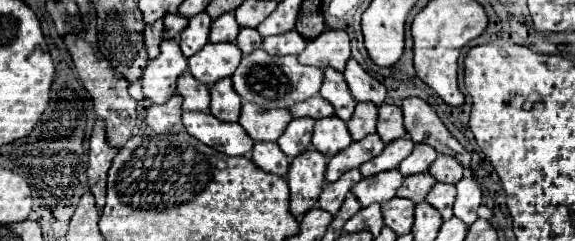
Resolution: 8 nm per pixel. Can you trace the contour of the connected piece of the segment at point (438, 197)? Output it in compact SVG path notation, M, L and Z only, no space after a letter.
M436 183L430 193L426 195L426 203L430 203L434 209L440 211L442 219L450 219L452 217L452 205L454 205L454 197L456 197L456 187L454 185L446 185L446 183Z

